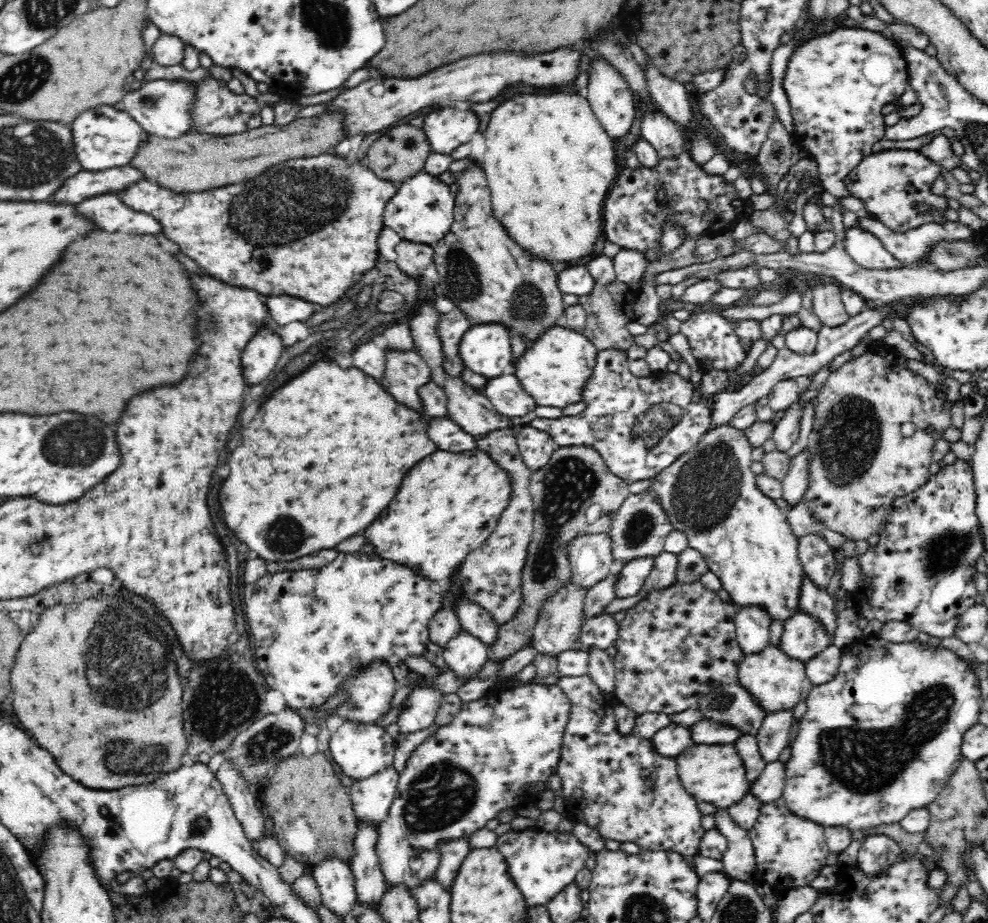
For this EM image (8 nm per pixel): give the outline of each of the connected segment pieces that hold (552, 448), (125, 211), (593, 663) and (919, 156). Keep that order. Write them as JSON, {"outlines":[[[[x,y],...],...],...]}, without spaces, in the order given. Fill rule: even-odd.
{"outlines":[[[[522,427],[517,429],[516,445],[522,456],[524,465],[530,471],[538,472],[551,460],[552,454],[557,450],[556,443],[550,435],[534,429],[534,427]]],[[[116,194],[88,198],[78,206],[78,212],[108,232],[130,232],[151,236],[160,236],[160,233],[163,233],[161,222],[149,214],[130,210],[126,204],[120,202]]],[[[595,646],[584,647],[589,655],[587,676],[599,687],[599,691],[612,696],[615,692],[615,665],[605,650]]],[[[888,149],[862,158],[845,177],[845,186],[850,197],[862,201],[868,217],[896,233],[903,233],[926,224],[944,226],[948,222],[945,211],[954,203],[946,196],[930,194],[930,186],[941,175],[941,170],[939,164],[918,150]],[[919,205],[928,205],[932,210],[922,212]]]]}

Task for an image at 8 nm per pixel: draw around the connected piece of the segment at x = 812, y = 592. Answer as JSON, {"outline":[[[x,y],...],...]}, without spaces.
{"outline":[[[804,576],[799,595],[799,610],[814,617],[814,621],[818,619],[832,639],[837,629],[837,612],[828,592],[816,587],[808,577]]]}

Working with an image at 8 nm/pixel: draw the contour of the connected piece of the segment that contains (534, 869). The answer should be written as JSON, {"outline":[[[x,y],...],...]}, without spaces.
{"outline":[[[511,829],[498,837],[495,846],[506,859],[514,885],[520,889],[522,897],[530,906],[548,904],[559,892],[574,883],[578,871],[585,867],[585,860],[592,854],[573,833],[558,829]]]}

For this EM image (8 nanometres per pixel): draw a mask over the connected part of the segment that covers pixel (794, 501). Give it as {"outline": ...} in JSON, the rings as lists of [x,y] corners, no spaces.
{"outline":[[[807,450],[792,458],[788,472],[781,480],[781,498],[786,501],[786,510],[790,510],[804,500],[805,492],[809,487],[809,459]]]}

